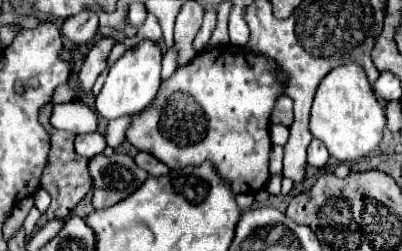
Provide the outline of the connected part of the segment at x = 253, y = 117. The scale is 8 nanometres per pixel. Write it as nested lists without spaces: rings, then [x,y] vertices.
[[[231,44],[205,48],[195,56],[195,60],[191,60],[191,64],[177,68],[161,84],[155,100],[141,114],[131,116],[125,138],[137,150],[153,154],[171,170],[185,168],[187,164],[199,166],[209,160],[217,166],[217,172],[231,182],[235,194],[255,194],[265,188],[269,180],[269,116],[275,100],[283,94],[283,76],[275,72],[275,64],[271,64],[271,60],[255,56],[255,52],[247,52],[247,48]]]

